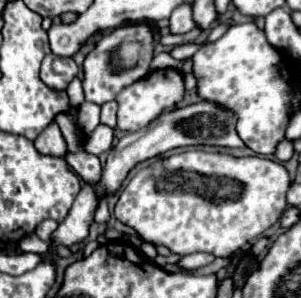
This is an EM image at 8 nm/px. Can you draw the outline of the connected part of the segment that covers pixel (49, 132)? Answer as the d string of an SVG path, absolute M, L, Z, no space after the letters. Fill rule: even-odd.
M57 122L49 124L35 140L35 148L39 154L45 156L55 156L55 158L65 158L67 154L67 142L57 126Z

